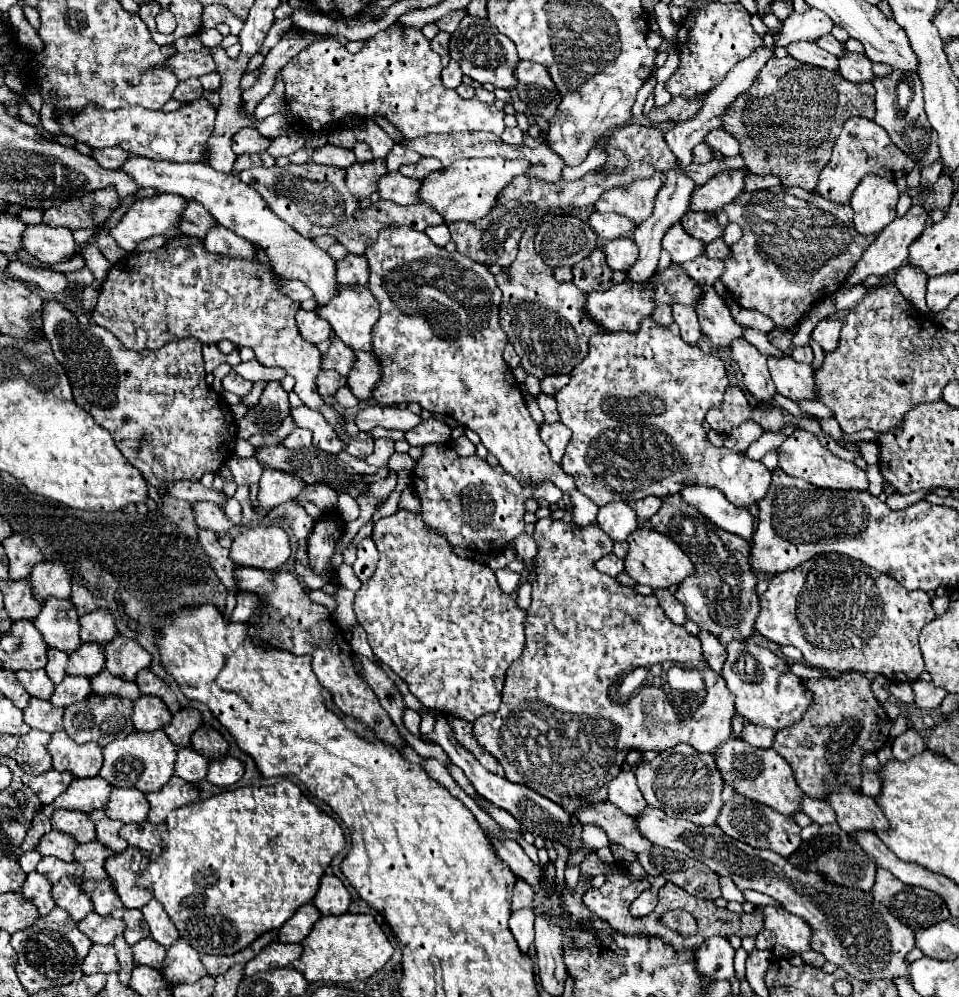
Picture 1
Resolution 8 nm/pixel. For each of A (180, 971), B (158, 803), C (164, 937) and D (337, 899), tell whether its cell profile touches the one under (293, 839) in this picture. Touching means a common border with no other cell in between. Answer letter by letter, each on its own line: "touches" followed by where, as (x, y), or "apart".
A: touches (190, 945)
B: touches (182, 806)
C: touches (168, 916)
D: touches (318, 887)

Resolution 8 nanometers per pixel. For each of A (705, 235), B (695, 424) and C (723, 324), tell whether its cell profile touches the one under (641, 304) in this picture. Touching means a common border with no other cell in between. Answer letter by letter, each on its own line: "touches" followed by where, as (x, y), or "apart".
A: apart
B: touches (625, 330)
C: touches (700, 296)

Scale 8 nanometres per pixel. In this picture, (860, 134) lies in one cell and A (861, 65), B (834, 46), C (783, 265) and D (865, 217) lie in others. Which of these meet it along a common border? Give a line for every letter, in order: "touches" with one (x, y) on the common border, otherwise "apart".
A: apart
B: apart
C: touches (830, 199)
D: touches (864, 176)

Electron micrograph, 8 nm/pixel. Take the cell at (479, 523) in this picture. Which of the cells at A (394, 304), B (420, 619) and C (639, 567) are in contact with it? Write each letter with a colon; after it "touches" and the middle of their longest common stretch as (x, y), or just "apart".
A: touches (527, 484)
B: touches (436, 529)
C: apart

